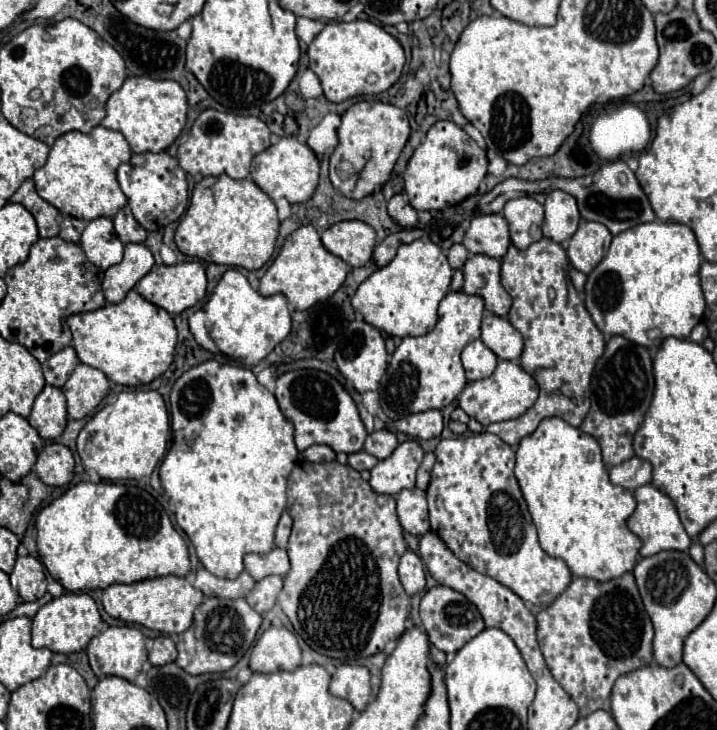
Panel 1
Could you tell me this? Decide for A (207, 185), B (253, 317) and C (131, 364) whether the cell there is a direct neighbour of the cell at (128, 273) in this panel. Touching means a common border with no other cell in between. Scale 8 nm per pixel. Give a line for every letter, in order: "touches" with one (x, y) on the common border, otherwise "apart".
A: apart
B: apart
C: touches (122, 299)

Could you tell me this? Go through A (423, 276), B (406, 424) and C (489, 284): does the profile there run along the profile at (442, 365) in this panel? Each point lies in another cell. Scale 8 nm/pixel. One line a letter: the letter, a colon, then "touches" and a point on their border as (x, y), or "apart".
A: touches (433, 326)
B: touches (418, 413)
C: touches (477, 295)

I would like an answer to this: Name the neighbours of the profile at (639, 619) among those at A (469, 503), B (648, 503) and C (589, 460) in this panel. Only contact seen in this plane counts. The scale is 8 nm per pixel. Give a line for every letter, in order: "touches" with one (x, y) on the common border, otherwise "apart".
A: touches (558, 595)
B: apart
C: touches (602, 581)

